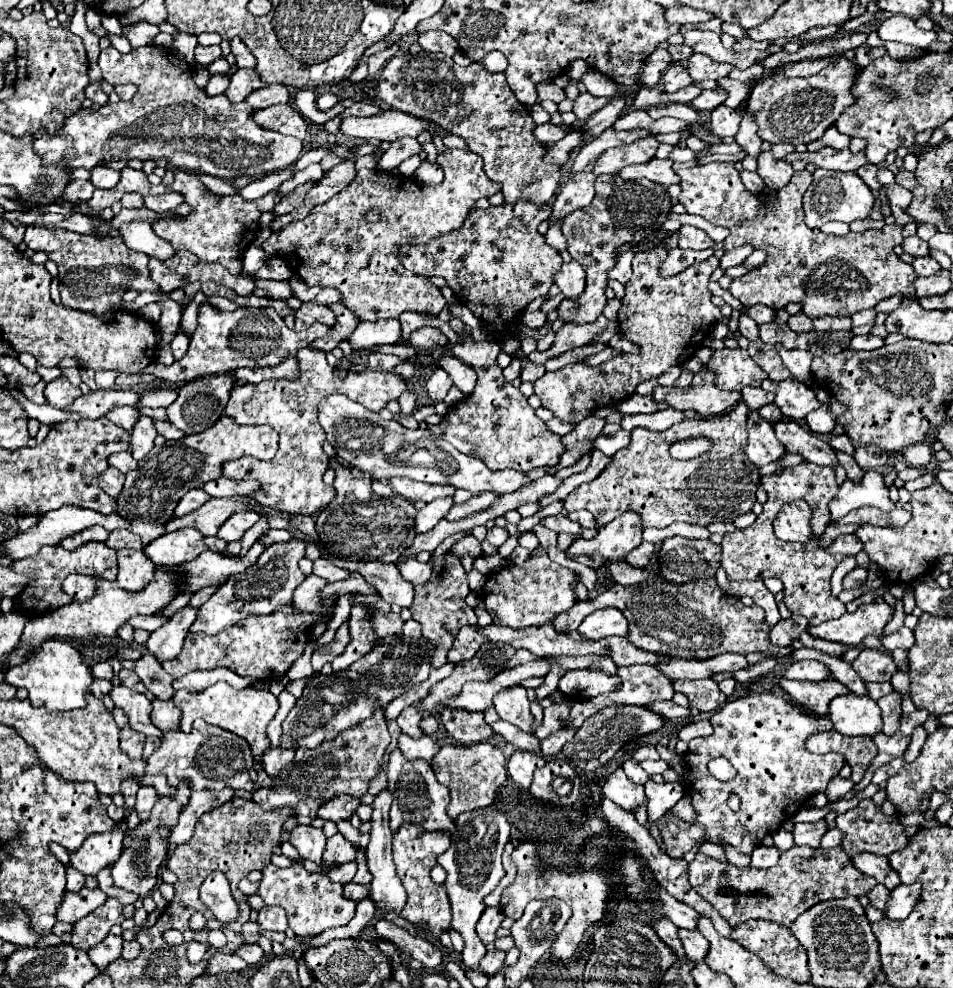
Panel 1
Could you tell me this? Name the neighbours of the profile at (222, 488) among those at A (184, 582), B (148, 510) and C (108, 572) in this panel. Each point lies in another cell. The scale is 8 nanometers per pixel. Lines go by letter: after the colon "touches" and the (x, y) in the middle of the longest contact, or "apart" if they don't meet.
A: apart
B: touches (212, 479)
C: apart

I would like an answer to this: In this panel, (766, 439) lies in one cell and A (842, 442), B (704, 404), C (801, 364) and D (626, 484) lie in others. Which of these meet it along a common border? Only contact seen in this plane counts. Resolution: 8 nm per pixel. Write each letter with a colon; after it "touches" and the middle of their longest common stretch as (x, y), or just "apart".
A: apart
B: apart
C: apart
D: touches (747, 441)

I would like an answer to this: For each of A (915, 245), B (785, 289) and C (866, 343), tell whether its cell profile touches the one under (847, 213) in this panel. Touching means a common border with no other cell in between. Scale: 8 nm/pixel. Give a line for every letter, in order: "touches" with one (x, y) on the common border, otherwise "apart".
A: apart
B: touches (803, 207)
C: apart

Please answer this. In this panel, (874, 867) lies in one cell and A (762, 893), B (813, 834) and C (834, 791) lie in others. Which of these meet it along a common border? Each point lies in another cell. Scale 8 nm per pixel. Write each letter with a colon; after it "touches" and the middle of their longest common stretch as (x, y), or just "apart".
A: touches (862, 871)
B: apart
C: apart

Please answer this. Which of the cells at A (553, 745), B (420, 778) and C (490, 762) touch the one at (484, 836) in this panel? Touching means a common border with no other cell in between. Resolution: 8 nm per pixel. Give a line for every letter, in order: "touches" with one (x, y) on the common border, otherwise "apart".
A: apart
B: touches (455, 829)
C: touches (470, 810)

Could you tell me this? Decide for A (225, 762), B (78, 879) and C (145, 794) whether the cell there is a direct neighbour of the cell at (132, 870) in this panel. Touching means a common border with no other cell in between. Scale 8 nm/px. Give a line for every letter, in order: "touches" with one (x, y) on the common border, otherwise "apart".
A: touches (186, 783)
B: apart
C: touches (151, 811)

